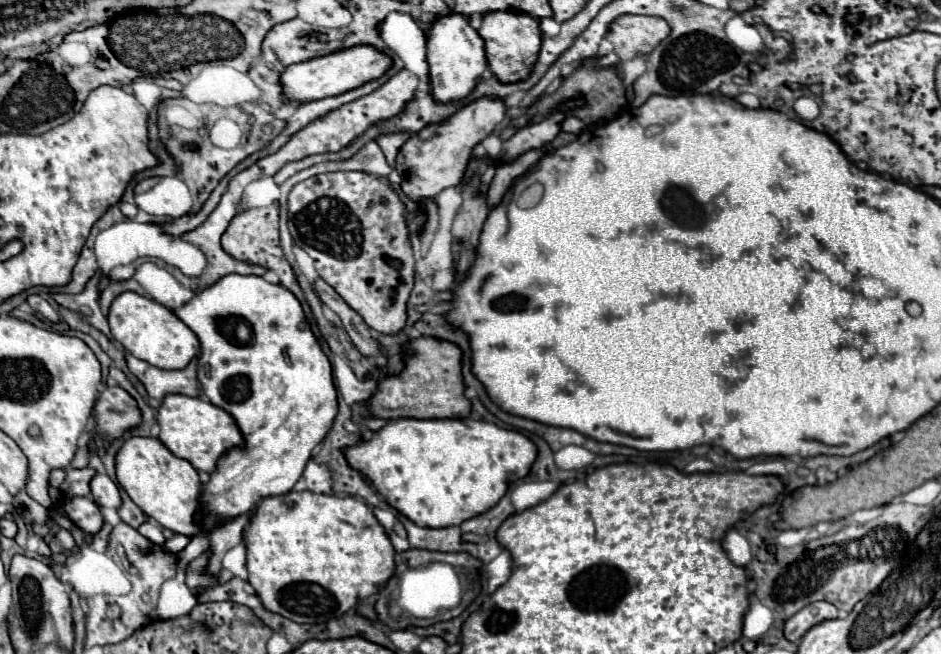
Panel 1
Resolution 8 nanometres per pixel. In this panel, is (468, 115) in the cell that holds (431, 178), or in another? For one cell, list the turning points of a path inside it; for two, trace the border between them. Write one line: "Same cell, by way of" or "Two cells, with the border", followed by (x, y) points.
Same cell, by way of (450, 146)

